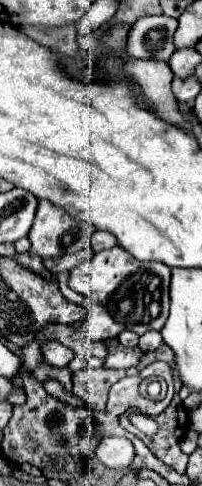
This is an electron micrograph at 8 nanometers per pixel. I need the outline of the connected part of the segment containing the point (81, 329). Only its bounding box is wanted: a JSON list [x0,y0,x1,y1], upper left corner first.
[39,246,171,372]

